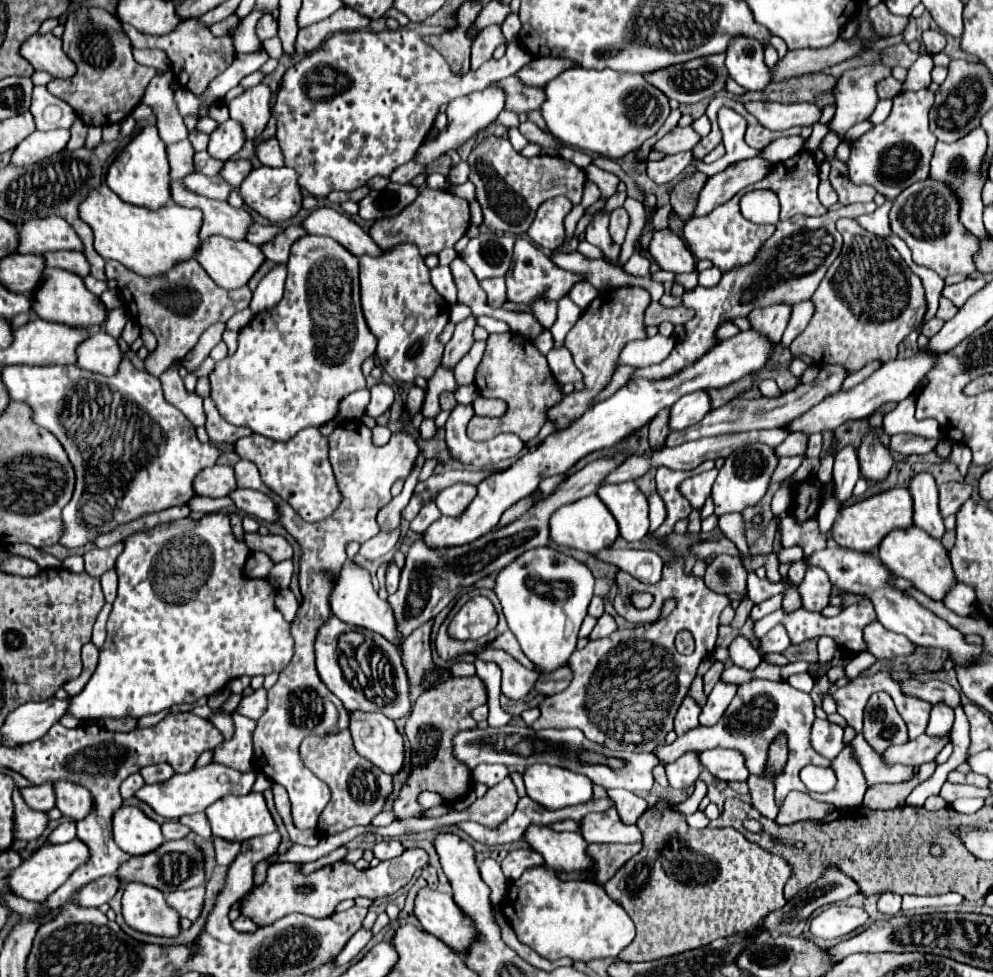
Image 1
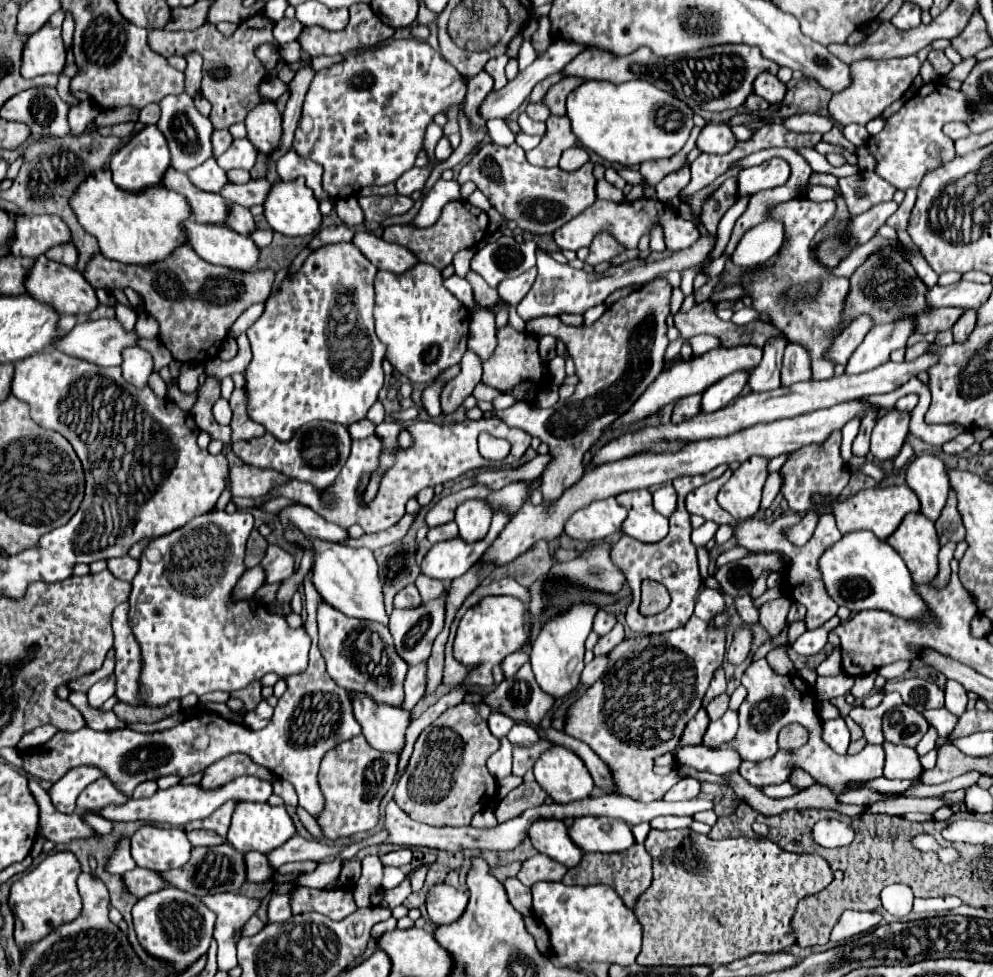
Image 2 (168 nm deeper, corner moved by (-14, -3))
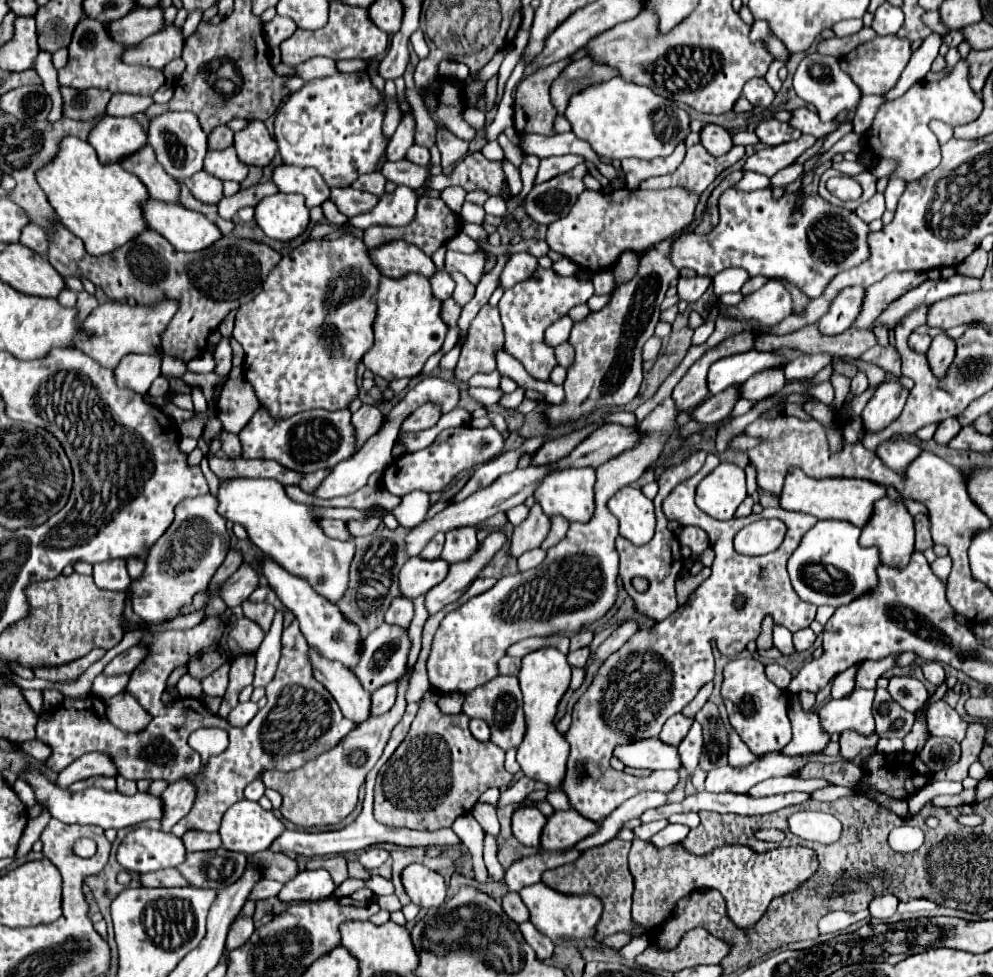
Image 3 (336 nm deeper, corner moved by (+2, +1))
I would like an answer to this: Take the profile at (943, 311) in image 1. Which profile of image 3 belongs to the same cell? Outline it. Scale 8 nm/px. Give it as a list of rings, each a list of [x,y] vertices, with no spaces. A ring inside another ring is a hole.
[[[946,333],[936,335],[932,339],[930,349],[926,351],[926,357],[928,357],[928,365],[930,365],[932,373],[934,373],[934,377],[944,379],[946,373],[948,373],[948,367],[954,361],[954,341],[948,339]]]

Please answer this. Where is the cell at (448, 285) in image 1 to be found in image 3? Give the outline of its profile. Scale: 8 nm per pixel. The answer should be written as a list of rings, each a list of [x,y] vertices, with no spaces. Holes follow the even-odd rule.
[[[438,271],[436,277],[430,279],[430,283],[432,283],[432,291],[434,291],[434,297],[436,297],[436,299],[446,301],[448,297],[452,297],[454,281],[452,281],[452,277],[450,277],[446,271]]]

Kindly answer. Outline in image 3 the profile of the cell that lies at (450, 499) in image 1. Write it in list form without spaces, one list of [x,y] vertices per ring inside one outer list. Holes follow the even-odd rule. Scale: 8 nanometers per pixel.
[[[472,527],[448,531],[440,559],[446,561],[448,565],[454,565],[460,561],[468,561],[476,553],[476,549],[478,549],[478,541],[476,541],[476,531]]]

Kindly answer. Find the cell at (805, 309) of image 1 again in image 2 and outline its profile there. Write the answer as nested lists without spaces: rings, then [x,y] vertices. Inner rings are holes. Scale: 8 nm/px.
[[[790,341],[784,353],[782,387],[810,379],[810,353],[804,345]]]

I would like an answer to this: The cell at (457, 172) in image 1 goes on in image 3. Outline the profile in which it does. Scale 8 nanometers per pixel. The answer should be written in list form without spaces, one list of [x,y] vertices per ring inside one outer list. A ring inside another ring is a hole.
[[[448,187],[442,191],[442,201],[454,211],[454,213],[460,213],[460,207],[464,203],[464,197],[466,197],[466,191],[460,189],[460,187]]]

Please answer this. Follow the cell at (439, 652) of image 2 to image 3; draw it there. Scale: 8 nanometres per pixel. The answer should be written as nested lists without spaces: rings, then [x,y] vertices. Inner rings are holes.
[[[410,673],[400,681],[396,705],[384,717],[374,717],[360,723],[352,733],[348,733],[336,747],[322,753],[314,761],[308,761],[304,767],[282,773],[282,771],[264,771],[262,781],[266,787],[276,789],[284,801],[280,813],[284,819],[292,821],[298,827],[318,827],[318,825],[338,825],[346,815],[350,815],[358,801],[358,789],[364,783],[368,771],[380,759],[394,725],[402,719],[406,709],[404,691],[408,687]]]

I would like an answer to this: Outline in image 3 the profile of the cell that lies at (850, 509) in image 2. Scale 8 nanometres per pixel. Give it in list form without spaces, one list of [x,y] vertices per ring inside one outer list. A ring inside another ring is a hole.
[[[790,467],[782,487],[780,507],[786,511],[808,513],[808,515],[814,515],[816,519],[838,519],[838,521],[848,521],[858,527],[864,527],[872,517],[876,499],[880,497],[886,497],[886,489],[868,479],[848,479],[848,477],[814,479],[814,477],[808,477],[800,467]]]

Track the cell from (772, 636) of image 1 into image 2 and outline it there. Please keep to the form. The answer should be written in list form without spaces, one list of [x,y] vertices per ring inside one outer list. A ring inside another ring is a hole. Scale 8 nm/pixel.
[[[835,615],[818,629],[802,633],[790,647],[792,647],[796,653],[800,653],[800,655],[814,655],[814,653],[818,653],[818,651],[826,645],[826,631],[834,629],[840,623],[841,620]]]

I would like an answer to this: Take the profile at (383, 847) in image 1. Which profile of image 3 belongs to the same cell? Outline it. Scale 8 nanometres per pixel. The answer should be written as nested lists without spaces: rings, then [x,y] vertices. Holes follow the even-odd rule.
[[[366,849],[366,851],[362,851],[362,853],[358,855],[358,861],[360,861],[362,867],[366,867],[366,869],[376,869],[376,867],[380,867],[388,857],[390,857],[390,853],[384,851],[384,849]]]

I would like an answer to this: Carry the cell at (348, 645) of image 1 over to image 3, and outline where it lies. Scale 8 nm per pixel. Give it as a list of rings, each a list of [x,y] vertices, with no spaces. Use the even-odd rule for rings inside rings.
[[[264,557],[260,561],[260,565],[262,565],[262,575],[266,577],[266,581],[272,587],[272,591],[276,593],[276,597],[282,601],[282,605],[288,611],[294,613],[294,617],[300,623],[300,629],[302,629],[308,645],[316,647],[316,651],[322,653],[324,657],[328,657],[332,661],[340,661],[348,669],[354,669],[356,667],[358,649],[360,649],[360,637],[358,637],[356,625],[352,625],[350,621],[346,621],[344,615],[340,613],[340,609],[336,609],[334,603],[330,603],[328,599],[324,599],[322,595],[318,595],[308,585],[308,581],[304,581],[302,577],[296,577],[296,575],[288,573],[286,569],[280,569],[280,565],[276,561],[272,561],[270,557]]]

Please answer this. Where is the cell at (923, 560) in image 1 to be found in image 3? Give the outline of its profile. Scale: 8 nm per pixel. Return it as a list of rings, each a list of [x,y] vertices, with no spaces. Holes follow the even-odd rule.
[[[892,497],[878,499],[874,505],[874,511],[872,511],[872,519],[868,521],[868,525],[862,527],[860,545],[862,547],[878,547],[880,561],[884,565],[892,565],[892,567],[908,565],[912,549],[914,549],[914,523],[912,523],[912,515],[908,513],[906,505]]]

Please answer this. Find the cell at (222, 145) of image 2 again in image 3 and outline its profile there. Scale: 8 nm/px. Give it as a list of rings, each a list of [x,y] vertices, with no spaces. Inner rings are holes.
[[[220,125],[214,129],[214,133],[210,133],[208,137],[208,149],[226,149],[234,143],[234,131],[230,131],[230,127]]]

